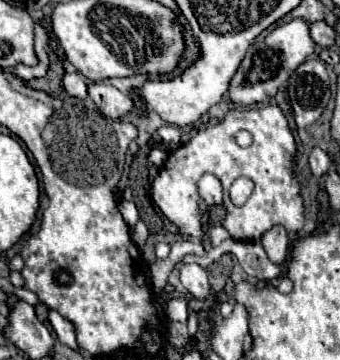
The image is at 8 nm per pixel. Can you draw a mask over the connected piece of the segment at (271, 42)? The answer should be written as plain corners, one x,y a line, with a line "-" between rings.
294,18
282,26
276,26
264,40
258,40
248,48
238,72
234,74
234,78
230,82
228,98
242,106
268,102
270,98
276,96
278,88
288,82
290,74
302,62
306,62
308,56
314,54
314,50
316,50
316,44
310,38
310,22
308,20

